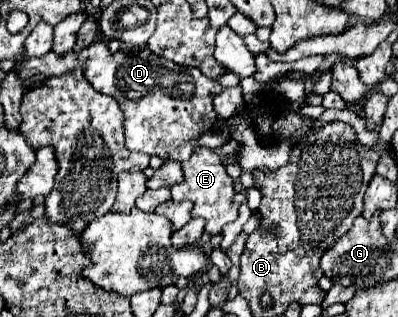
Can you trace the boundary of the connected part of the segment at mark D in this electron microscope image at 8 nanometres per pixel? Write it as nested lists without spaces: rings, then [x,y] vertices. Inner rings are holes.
[[[94,42],[80,52],[70,50],[66,54],[56,54],[50,50],[40,58],[30,58],[22,68],[16,68],[16,72],[24,80],[34,74],[44,74],[50,78],[72,72],[78,66],[82,66],[86,80],[92,82],[98,92],[114,96],[120,102],[120,108],[126,114],[124,134],[128,150],[140,150],[168,160],[172,150],[212,130],[212,120],[218,118],[212,108],[212,94],[222,90],[222,86],[210,78],[204,78],[204,74],[196,68],[180,66],[172,60],[150,54],[148,48],[134,52],[118,50],[112,54],[106,42]]]

